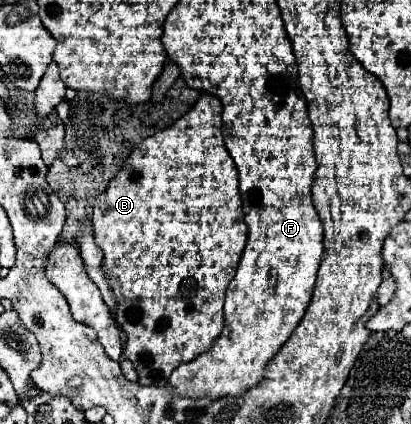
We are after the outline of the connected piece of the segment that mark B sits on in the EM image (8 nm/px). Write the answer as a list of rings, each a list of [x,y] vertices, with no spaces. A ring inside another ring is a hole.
[[[203,93],[199,97],[199,101],[195,103],[195,107],[191,111],[187,111],[183,117],[179,117],[173,125],[157,131],[155,135],[147,137],[131,155],[129,159],[123,163],[123,169],[113,177],[115,181],[109,181],[109,187],[95,199],[95,207],[93,207],[93,231],[95,231],[95,243],[103,249],[105,253],[105,265],[103,271],[111,283],[111,289],[117,297],[117,313],[115,313],[115,321],[119,323],[119,327],[127,333],[127,349],[125,349],[125,357],[133,363],[135,371],[139,373],[139,383],[141,385],[155,385],[155,387],[163,387],[173,369],[179,367],[181,363],[189,363],[193,361],[197,355],[201,355],[203,351],[209,349],[209,345],[213,345],[215,337],[219,337],[221,329],[223,329],[223,299],[225,299],[225,289],[229,285],[229,281],[235,277],[235,267],[241,259],[241,253],[245,249],[245,241],[247,241],[247,225],[243,221],[243,207],[241,207],[241,193],[239,193],[239,175],[235,169],[235,163],[223,143],[223,135],[221,135],[221,101],[209,93]]]

